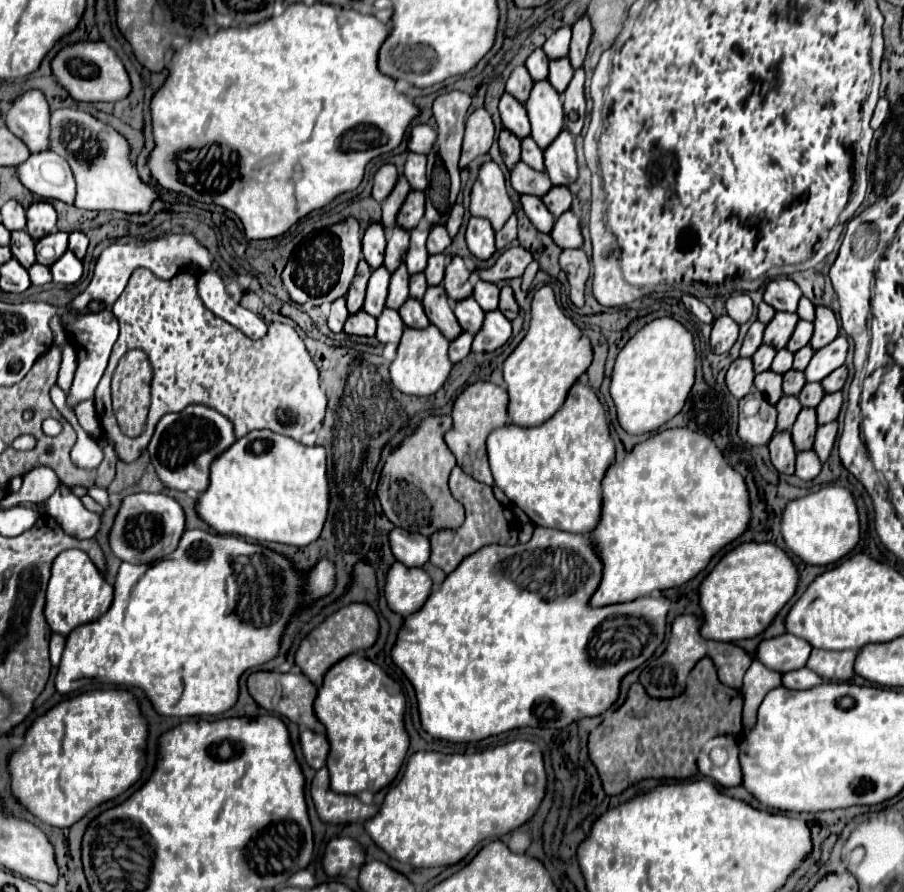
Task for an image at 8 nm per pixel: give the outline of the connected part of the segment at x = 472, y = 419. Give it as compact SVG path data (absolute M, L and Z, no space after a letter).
M476 382L476 384L472 384L468 390L464 390L456 398L454 410L452 410L452 418L454 418L454 428L450 432L446 432L446 444L452 450L452 454L456 456L458 466L468 476L472 476L474 480L478 480L482 484L488 484L488 486L496 486L494 484L494 476L490 472L488 456L486 456L486 436L494 428L510 424L506 390L496 386L496 384L492 384L492 382Z

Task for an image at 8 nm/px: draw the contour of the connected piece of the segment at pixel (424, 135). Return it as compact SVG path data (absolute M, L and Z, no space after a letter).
M418 124L412 128L410 132L410 140L408 140L408 150L416 152L416 154L430 154L434 148L434 140L436 140L436 132L426 126L426 124Z

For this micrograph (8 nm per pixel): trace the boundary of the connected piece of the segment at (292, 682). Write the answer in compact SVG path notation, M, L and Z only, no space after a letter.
M254 672L254 674L250 674L248 688L250 688L252 698L264 710L280 714L280 716L286 716L292 722L296 722L298 726L304 726L304 728L310 728L314 732L322 732L324 734L322 722L316 720L316 716L314 716L314 696L318 694L318 690L310 682L308 676L292 674L292 672L290 674L282 674L282 672Z

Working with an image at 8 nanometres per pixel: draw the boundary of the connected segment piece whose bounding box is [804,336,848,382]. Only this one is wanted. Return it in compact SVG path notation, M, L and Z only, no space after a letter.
M838 336L830 346L820 348L814 352L808 368L804 370L808 382L822 382L830 372L834 372L838 366L846 362L848 354L848 340L846 336Z

